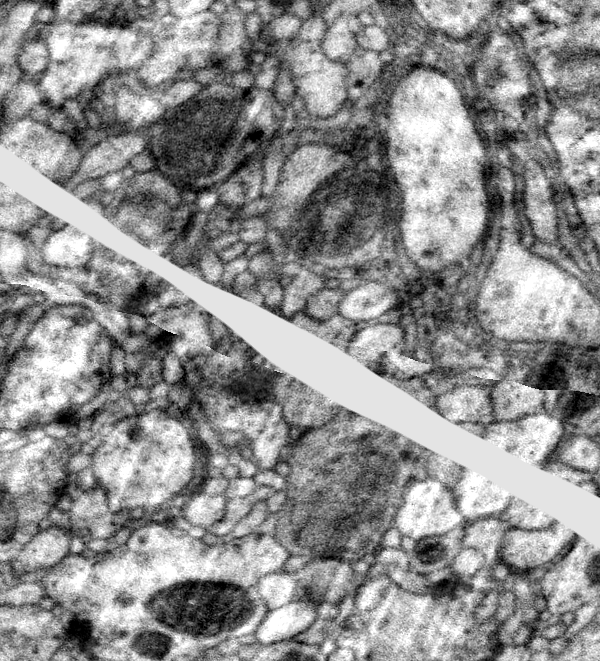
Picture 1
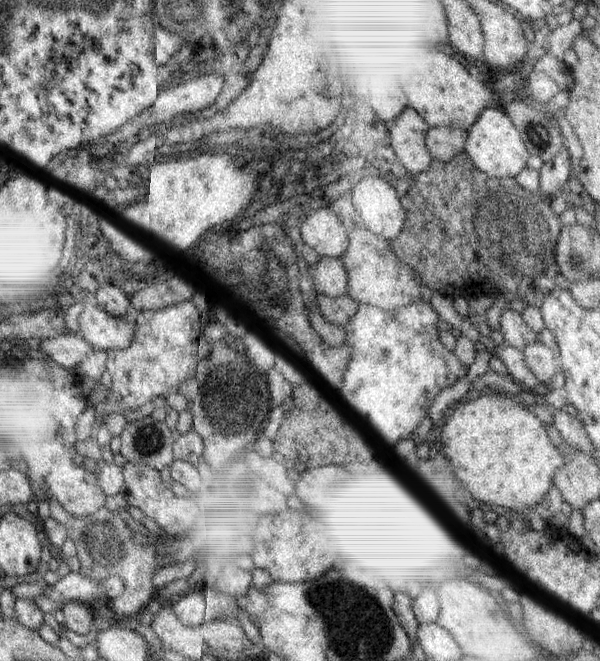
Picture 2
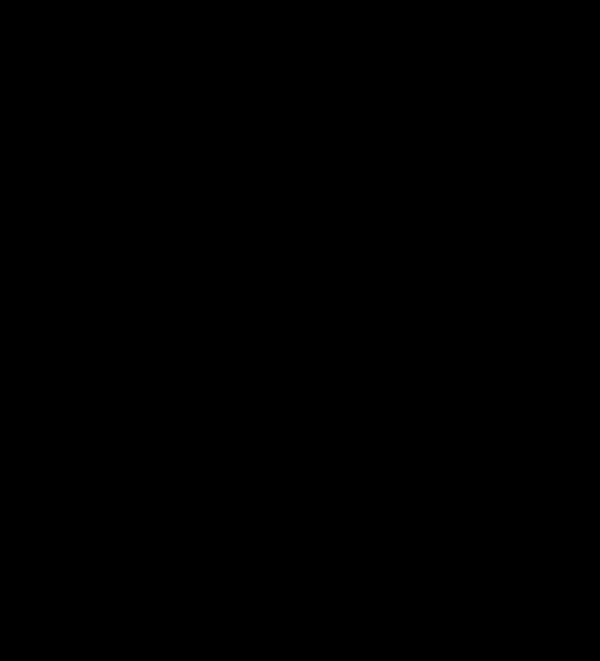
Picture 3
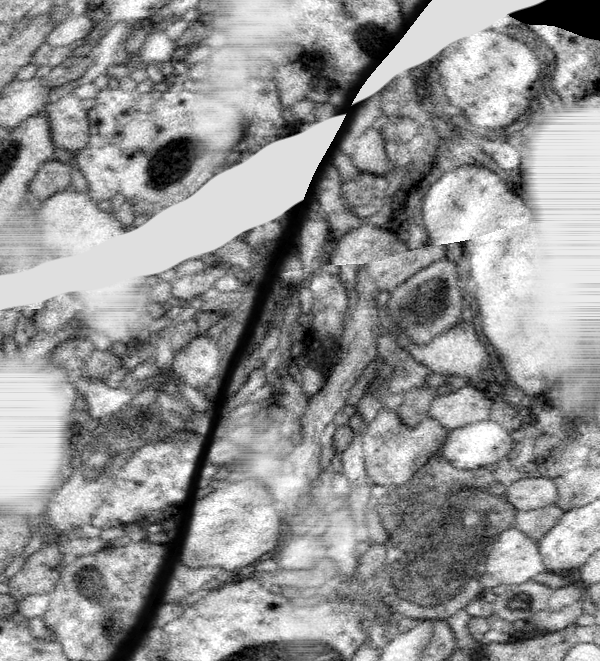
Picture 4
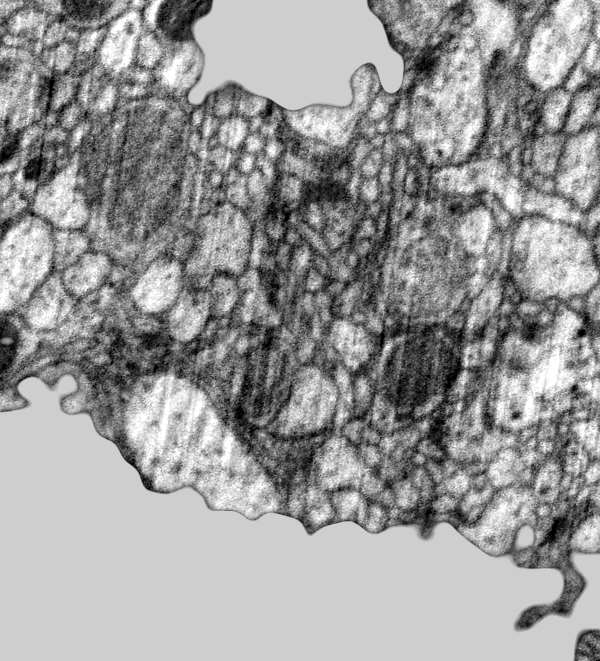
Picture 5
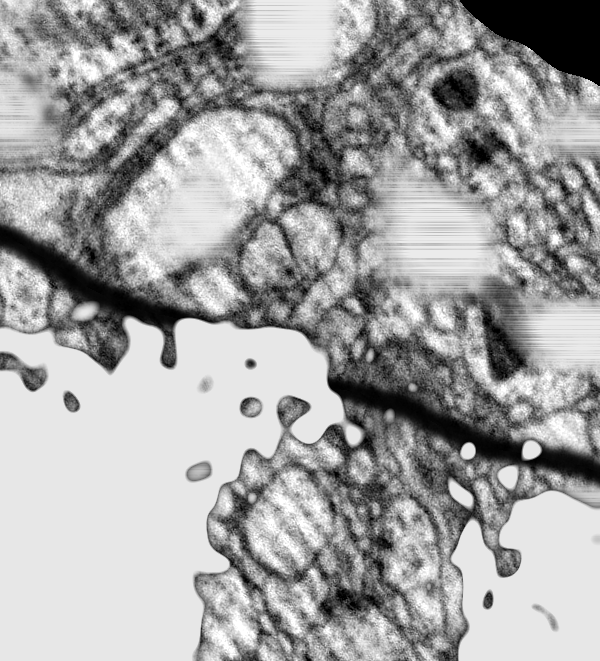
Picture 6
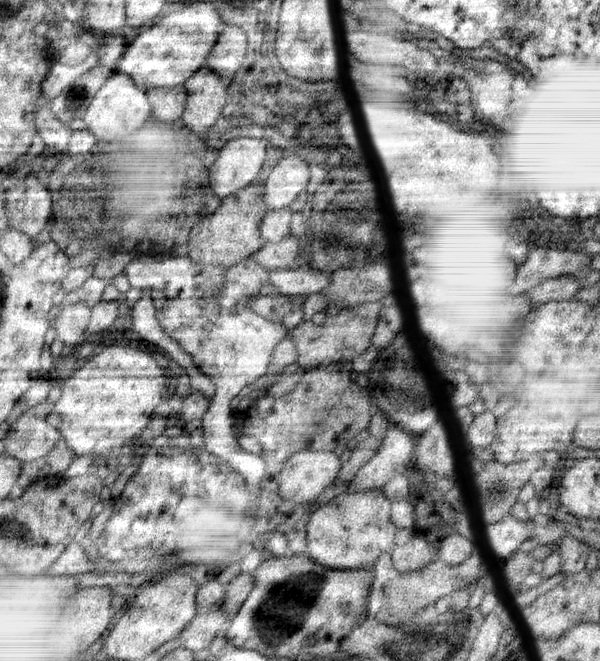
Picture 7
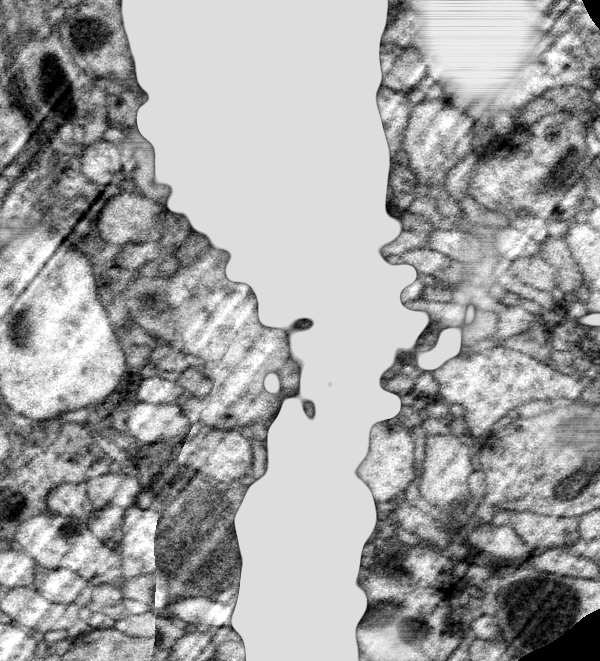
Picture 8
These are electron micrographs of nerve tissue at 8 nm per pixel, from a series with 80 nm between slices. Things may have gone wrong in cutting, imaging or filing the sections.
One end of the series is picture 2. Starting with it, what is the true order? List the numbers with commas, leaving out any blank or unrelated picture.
2, 7, 1, 5, 4, 6, 8

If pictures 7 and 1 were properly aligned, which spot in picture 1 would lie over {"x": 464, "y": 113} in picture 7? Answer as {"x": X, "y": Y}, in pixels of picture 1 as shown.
{"x": 482, "y": 113}

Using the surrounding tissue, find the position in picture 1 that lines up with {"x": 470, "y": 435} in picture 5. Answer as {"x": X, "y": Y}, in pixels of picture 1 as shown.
{"x": 201, "y": 44}

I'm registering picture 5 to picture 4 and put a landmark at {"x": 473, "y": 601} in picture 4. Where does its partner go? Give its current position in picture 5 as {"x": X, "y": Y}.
{"x": 77, "y": 146}

